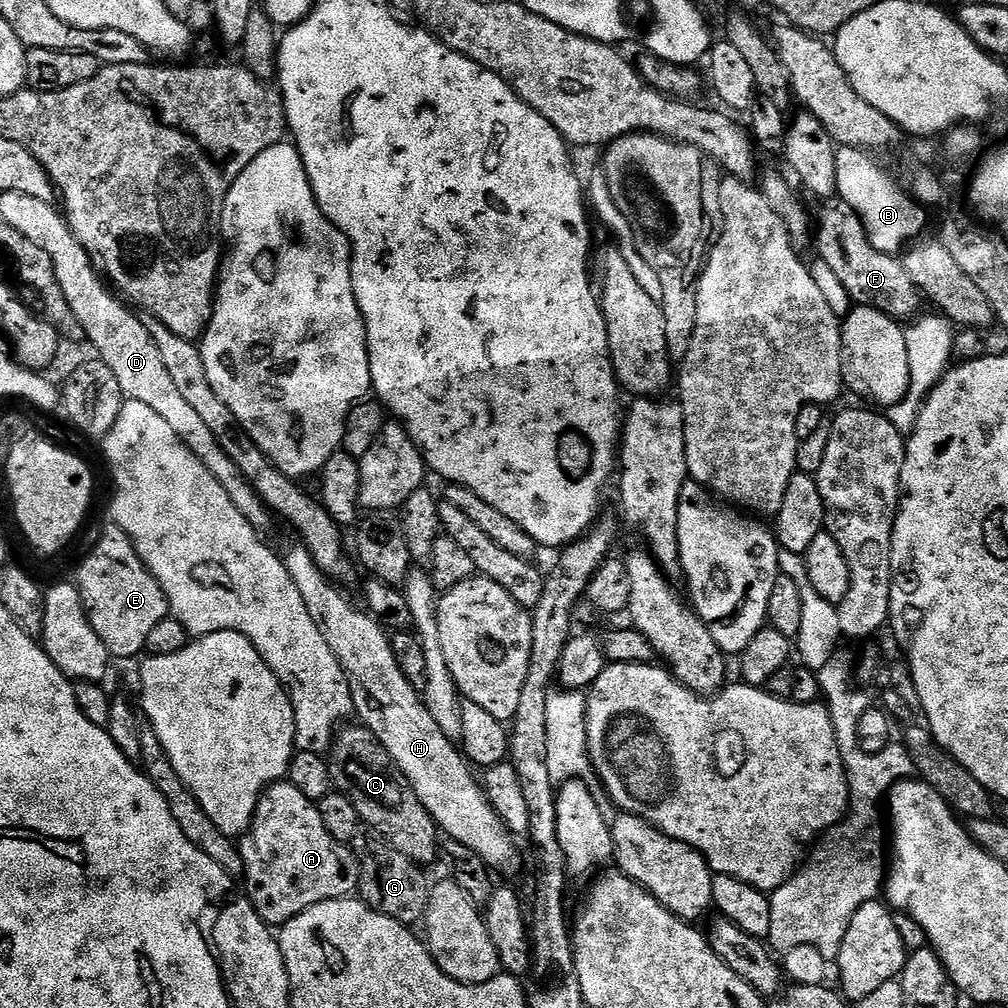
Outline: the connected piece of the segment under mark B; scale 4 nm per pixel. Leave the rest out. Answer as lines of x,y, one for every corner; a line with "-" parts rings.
840,148
837,151
837,188
838,196
851,211
864,223
866,234
876,248
885,250
904,250
921,235
924,228
925,209
907,191
896,185
896,180
875,160
871,151
862,148

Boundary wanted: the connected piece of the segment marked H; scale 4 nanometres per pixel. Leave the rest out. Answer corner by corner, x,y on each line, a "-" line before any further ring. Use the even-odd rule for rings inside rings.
297,546
290,549
288,556
283,557
283,562
288,567
290,578
294,578
294,586
298,586
298,594
302,594
302,602
306,602
306,610
310,618
314,618
314,626
322,630
322,638
326,638
326,646
334,650
334,658
338,658
346,674
355,715
357,717
360,715
359,723
369,728
386,746
390,758
400,767
402,774
422,802
422,806
432,815
437,829
447,839
456,840
468,846
470,850
474,850
474,853
480,855
492,870
514,867
517,841
500,820
498,813
490,806
481,781
479,779
476,781
472,777
473,769
461,749
438,728
438,723
431,718
430,711
424,705
418,688
410,683
406,675
402,674
402,670
398,668
389,633
382,627
380,620
373,618
367,611
359,612
336,589
339,587
325,576
307,548

